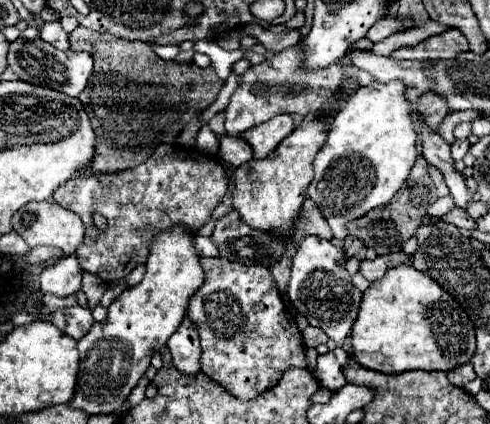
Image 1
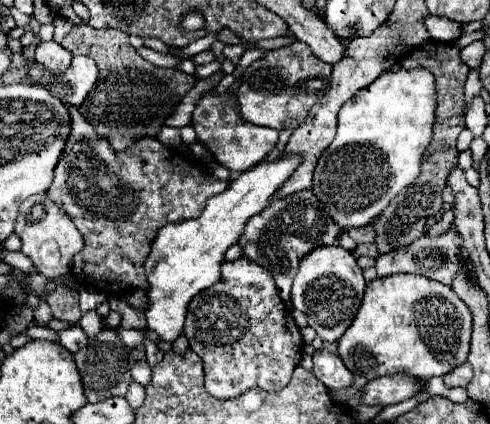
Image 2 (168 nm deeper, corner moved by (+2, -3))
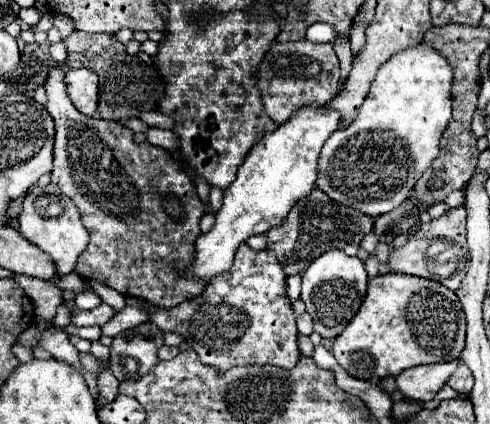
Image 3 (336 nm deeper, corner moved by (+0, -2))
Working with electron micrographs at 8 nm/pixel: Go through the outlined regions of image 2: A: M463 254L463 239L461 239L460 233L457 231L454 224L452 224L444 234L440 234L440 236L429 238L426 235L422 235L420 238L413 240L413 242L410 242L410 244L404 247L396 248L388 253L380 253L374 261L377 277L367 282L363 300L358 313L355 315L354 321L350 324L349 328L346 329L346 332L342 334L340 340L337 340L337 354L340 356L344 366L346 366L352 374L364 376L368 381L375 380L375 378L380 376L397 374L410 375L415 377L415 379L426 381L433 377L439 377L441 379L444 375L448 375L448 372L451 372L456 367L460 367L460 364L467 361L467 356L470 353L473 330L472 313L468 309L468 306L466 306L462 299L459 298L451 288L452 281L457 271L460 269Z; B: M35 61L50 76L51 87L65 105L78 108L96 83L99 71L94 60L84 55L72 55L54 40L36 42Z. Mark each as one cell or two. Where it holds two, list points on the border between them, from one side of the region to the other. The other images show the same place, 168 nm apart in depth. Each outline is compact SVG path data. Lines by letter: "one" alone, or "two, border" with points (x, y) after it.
A: two, border (377, 277), (399, 272), (411, 272), (430, 277), (450, 286)
B: two, border (73, 55), (64, 71), (57, 76), (50, 77)

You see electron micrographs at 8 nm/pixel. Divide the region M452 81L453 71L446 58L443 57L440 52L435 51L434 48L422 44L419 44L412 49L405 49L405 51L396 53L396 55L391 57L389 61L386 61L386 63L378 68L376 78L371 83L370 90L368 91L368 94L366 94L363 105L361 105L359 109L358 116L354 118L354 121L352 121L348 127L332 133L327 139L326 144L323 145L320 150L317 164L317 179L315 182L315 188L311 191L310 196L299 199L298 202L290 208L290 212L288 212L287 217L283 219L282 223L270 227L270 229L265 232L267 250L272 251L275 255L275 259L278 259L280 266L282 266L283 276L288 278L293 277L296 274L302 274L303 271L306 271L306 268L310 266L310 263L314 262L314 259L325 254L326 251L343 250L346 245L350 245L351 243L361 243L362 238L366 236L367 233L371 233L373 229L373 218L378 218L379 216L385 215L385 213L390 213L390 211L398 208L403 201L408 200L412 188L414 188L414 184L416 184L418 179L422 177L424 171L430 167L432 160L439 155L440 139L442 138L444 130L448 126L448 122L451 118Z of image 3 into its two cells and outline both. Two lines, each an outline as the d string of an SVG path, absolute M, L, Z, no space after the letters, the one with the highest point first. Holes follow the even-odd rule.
M419 44L396 53L378 68L358 116L323 145L315 188L371 218L398 208L439 155L440 139L451 118L452 81L450 65L434 48Z
M314 188L310 196L299 199L290 208L290 212L282 223L270 227L265 232L265 239L267 250L274 253L275 259L278 259L282 266L283 276L288 278L302 274L310 263L314 262L314 259L325 254L326 251L343 250L351 243L361 243L362 238L367 233L371 233L372 229L373 218L332 201L326 193Z

